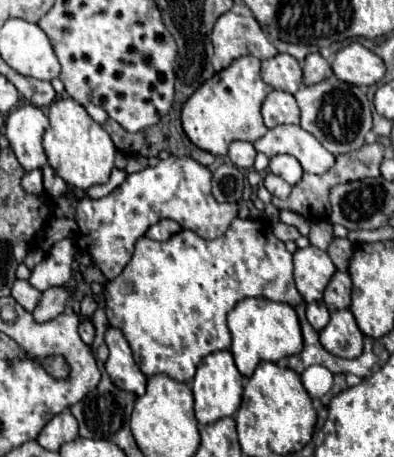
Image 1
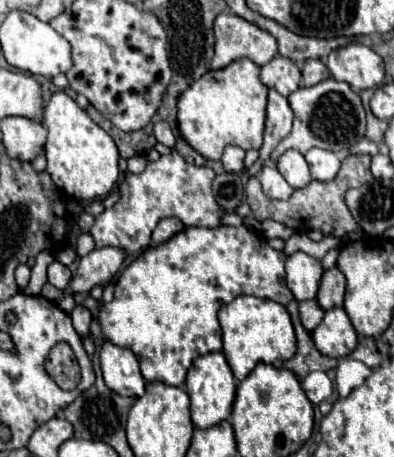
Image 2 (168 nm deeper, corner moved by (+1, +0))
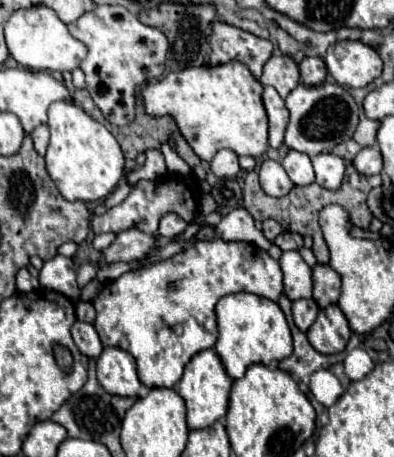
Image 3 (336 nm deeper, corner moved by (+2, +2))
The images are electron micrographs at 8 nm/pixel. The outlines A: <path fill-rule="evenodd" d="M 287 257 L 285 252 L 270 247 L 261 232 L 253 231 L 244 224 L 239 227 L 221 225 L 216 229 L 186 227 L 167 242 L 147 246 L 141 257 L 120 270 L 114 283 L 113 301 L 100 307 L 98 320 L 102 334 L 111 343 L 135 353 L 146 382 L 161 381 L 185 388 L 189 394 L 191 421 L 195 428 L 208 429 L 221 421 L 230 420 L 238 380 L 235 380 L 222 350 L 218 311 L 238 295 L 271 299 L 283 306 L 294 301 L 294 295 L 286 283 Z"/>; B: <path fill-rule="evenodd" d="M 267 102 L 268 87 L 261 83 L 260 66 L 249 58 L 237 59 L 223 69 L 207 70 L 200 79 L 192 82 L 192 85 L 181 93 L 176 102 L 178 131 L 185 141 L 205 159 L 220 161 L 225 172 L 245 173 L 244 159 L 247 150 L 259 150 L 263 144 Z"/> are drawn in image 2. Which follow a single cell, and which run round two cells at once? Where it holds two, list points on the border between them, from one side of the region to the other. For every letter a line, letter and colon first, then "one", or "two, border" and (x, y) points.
A: two, border (222, 350), (200, 354), (190, 364), (183, 386)
B: two, border (245, 152), (236, 144), (229, 144), (222, 151), (220, 160)

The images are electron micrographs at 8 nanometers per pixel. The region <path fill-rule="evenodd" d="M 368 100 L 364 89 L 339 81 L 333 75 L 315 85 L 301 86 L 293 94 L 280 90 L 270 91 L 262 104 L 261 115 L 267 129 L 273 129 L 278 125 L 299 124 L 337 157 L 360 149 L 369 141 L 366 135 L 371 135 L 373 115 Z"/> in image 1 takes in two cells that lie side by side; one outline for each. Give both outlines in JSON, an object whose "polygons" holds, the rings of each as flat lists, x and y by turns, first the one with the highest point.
{"polygons":[[[335,75,315,85,301,86,294,94,301,116,299,125,314,135,334,156,360,149,369,141,372,130,371,103,364,89,339,81]],[[273,90,266,96,261,107,261,115,267,129,278,125,297,125,300,122,300,108,294,94]]]}

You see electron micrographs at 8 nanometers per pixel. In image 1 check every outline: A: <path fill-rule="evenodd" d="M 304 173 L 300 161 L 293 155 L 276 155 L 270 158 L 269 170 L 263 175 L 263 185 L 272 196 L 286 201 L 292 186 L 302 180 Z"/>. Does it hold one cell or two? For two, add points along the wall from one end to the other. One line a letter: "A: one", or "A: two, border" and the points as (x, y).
A: two, border (268, 171), (278, 174), (291, 186)

